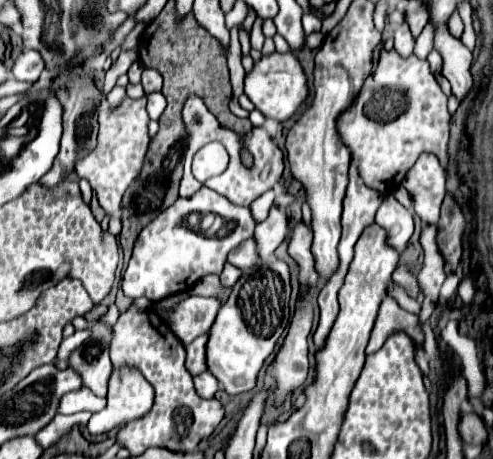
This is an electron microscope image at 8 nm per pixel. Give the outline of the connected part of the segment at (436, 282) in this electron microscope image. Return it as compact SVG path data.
M424 224L420 242L424 248L424 266L418 272L418 288L424 298L428 298L432 304L438 302L438 292L446 280L446 264L442 262L442 254L438 254L438 246L434 242L436 226Z

